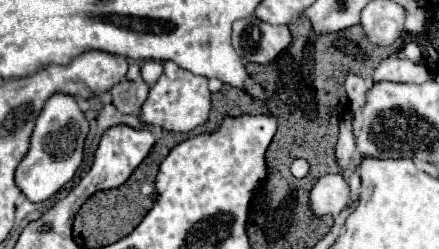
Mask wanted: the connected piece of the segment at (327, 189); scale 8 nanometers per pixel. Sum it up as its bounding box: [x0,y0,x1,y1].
[311,174,349,216]

